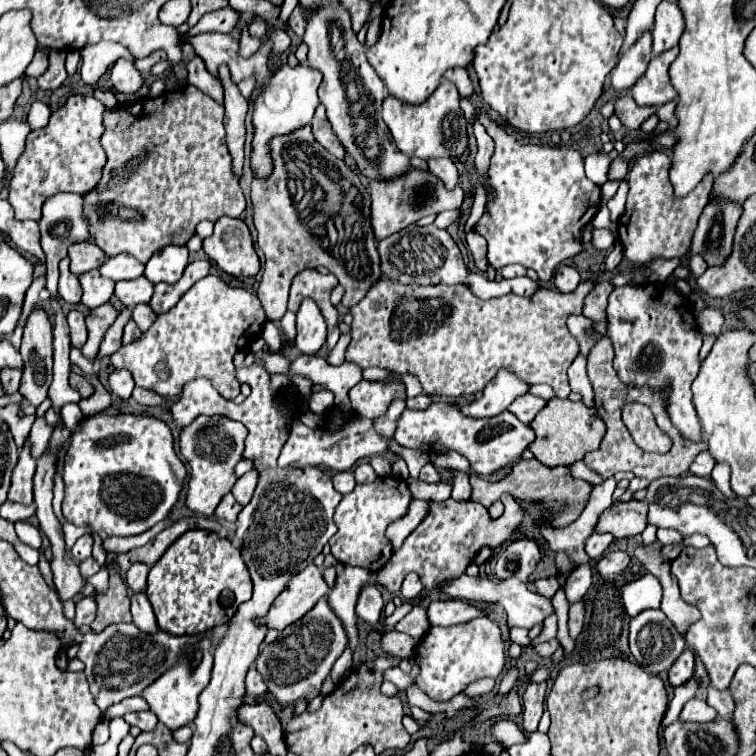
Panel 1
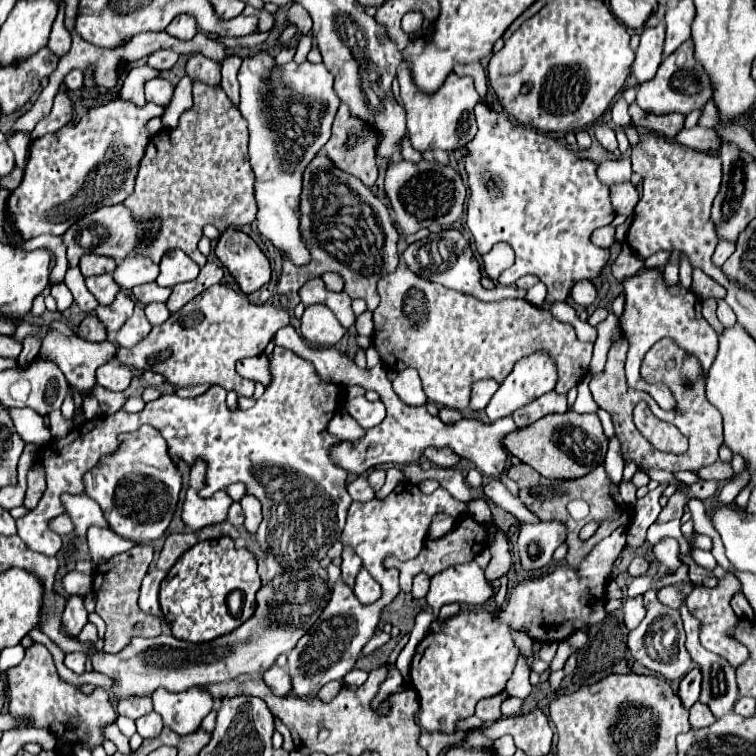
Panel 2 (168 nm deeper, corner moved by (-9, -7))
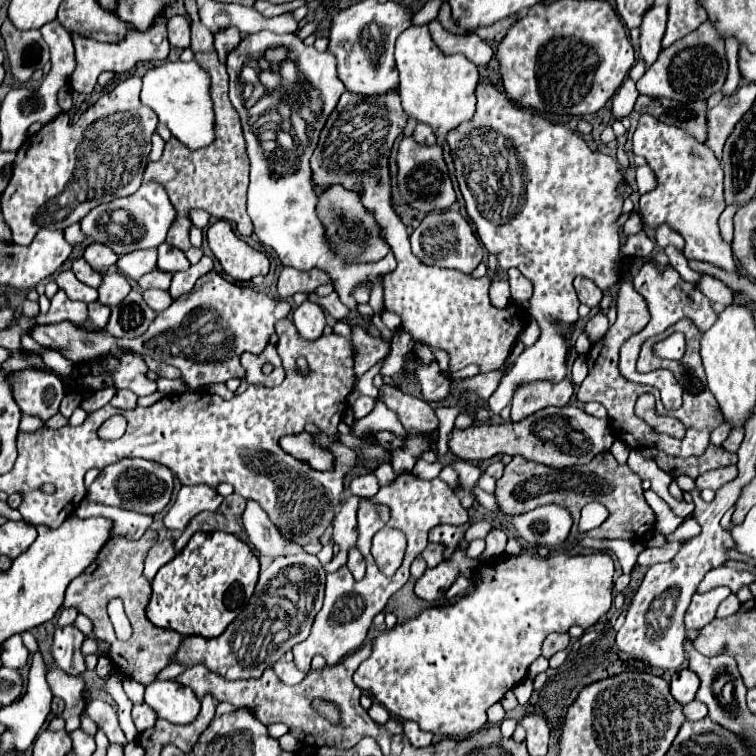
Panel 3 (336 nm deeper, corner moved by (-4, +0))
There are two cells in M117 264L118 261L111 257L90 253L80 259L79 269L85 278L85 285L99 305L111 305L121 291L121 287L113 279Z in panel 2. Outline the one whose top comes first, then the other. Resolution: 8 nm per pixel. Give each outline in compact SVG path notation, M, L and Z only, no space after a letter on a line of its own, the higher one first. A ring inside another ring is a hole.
M86 253L80 259L79 269L85 278L94 275L113 274L117 264L118 261L111 259L111 257Z
M113 274L85 277L85 285L96 297L99 305L111 305L121 287L114 282Z

